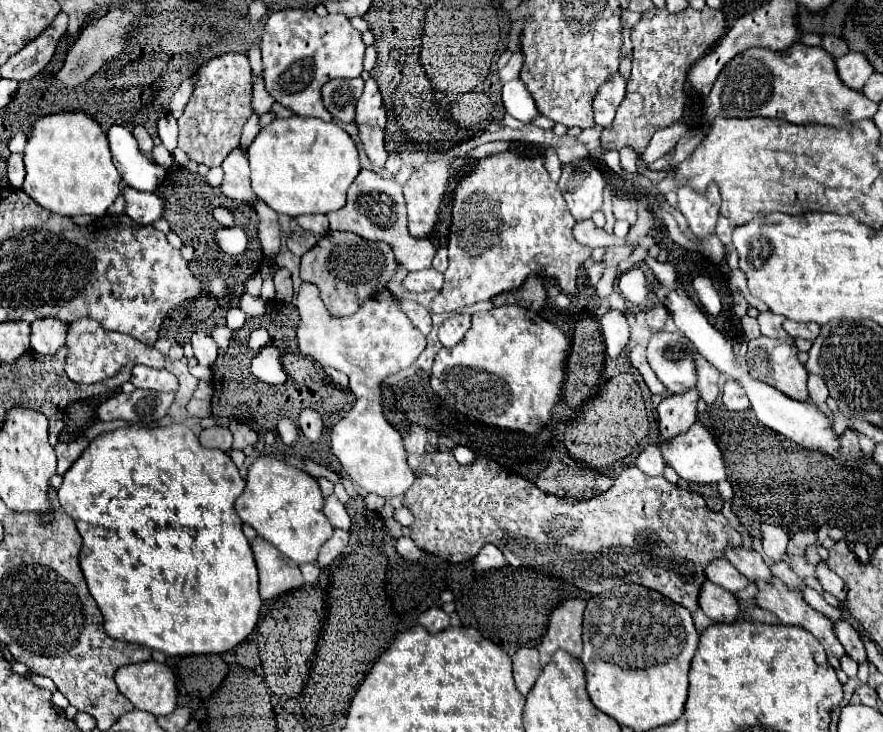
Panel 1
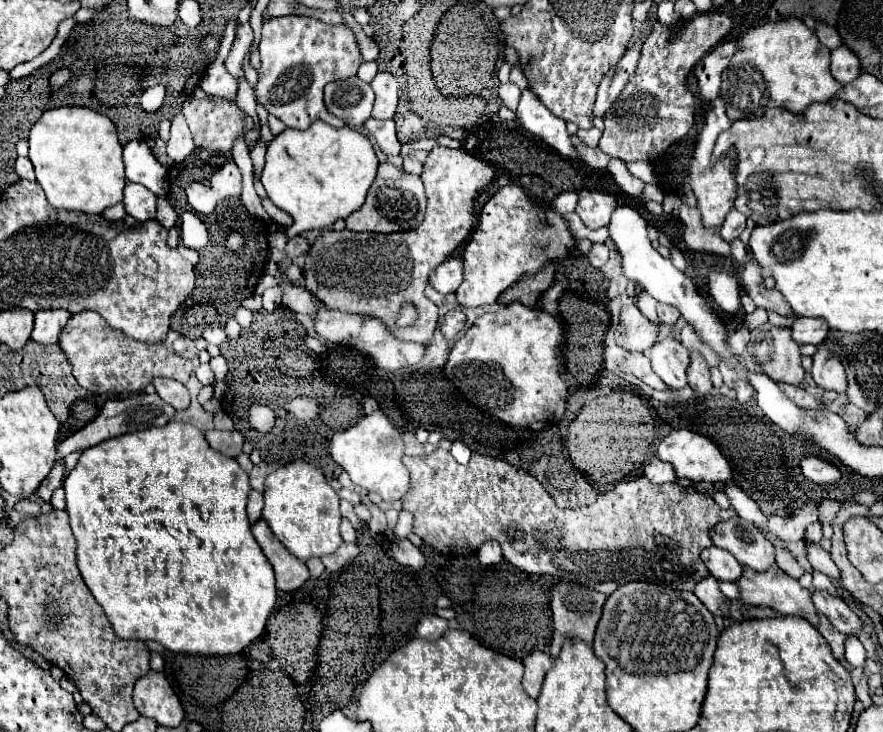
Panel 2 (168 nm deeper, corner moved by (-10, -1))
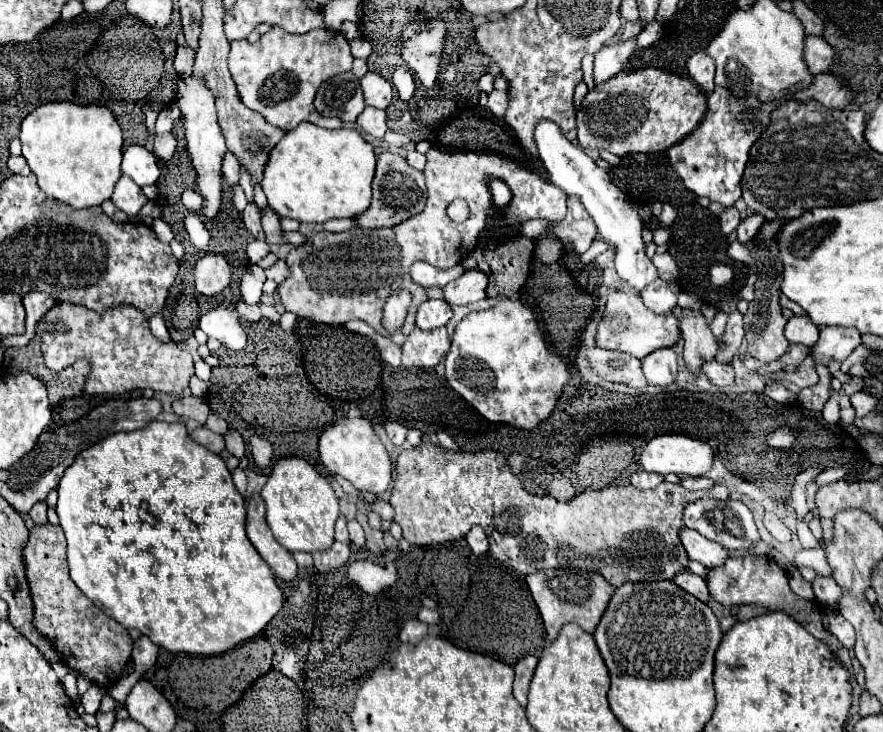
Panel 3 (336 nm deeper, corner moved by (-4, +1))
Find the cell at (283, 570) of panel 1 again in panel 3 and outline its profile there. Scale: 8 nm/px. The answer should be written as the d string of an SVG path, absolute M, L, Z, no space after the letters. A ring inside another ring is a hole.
M253 494L247 500L247 536L279 580L291 582L297 576L297 562L293 554L275 540L265 522L265 502L259 494Z

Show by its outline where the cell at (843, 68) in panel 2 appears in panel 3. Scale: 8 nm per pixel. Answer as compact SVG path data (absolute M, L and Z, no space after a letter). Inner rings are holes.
M807 36L805 38L805 60L811 72L815 74L823 74L831 70L835 52L829 48L827 40L819 38L819 36Z

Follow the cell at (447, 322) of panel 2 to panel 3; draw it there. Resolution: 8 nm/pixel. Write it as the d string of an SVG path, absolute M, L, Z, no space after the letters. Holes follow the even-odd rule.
M427 300L417 310L417 326L421 330L443 328L451 320L453 310L445 300Z

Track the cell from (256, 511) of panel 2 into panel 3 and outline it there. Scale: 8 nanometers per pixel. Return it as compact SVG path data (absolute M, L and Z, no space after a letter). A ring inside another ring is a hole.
M235 468L231 474L233 474L233 482L235 482L235 488L239 490L239 494L247 496L247 478L245 478L245 472L241 468Z

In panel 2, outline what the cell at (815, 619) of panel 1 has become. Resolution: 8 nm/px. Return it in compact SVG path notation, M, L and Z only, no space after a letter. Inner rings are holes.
M771 566L767 572L755 572L753 568L743 568L743 574L741 578L737 580L737 586L739 586L739 598L743 600L743 604L749 604L749 606L767 606L767 608L773 608L777 610L779 614L793 614L793 616L801 616L805 618L811 624L815 624L815 628L821 632L821 636L827 640L827 644L831 646L833 650L833 656L843 662L845 656L843 656L843 646L845 646L845 636L841 632L837 632L831 622L819 614L812 602L812 595L809 594L809 590L801 588L801 584L787 576L781 568L777 566Z

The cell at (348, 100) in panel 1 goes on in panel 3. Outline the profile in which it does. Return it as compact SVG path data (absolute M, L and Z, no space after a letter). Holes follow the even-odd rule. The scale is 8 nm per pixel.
M343 72L325 80L315 96L315 108L323 116L337 116L343 124L355 124L363 112L363 90L353 72Z

